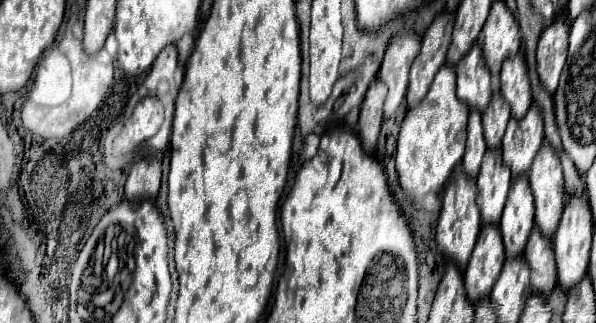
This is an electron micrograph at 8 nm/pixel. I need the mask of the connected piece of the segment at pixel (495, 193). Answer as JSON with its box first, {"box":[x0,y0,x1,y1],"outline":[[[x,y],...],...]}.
{"box":[477,150,511,224],"outline":[[[487,150],[477,176],[477,204],[481,208],[481,218],[485,224],[499,224],[507,192],[511,184],[511,170],[503,166],[499,150]]]}

